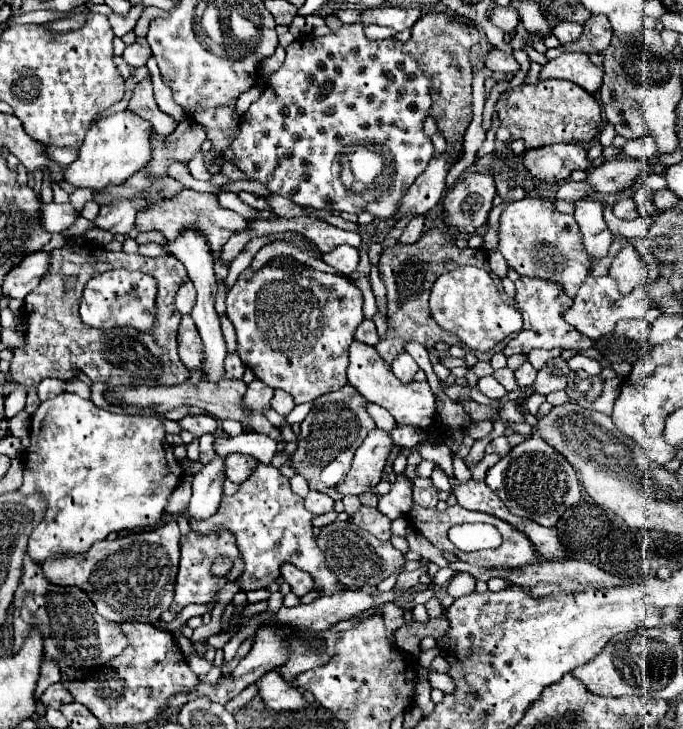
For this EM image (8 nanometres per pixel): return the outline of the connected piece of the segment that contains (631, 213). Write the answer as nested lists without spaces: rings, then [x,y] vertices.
[[[622,198],[614,204],[614,214],[622,220],[634,220],[636,218],[636,200],[634,198]]]

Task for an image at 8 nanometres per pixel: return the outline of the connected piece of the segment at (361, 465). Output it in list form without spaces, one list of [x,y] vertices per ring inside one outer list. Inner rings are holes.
[[[374,428],[362,446],[356,450],[350,472],[342,484],[336,484],[336,490],[344,496],[348,494],[364,494],[370,492],[382,478],[386,458],[392,448],[392,438],[388,432]]]

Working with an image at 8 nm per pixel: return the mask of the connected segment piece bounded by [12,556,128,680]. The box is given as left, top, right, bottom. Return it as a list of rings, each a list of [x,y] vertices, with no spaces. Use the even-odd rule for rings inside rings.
[[[28,556],[24,558],[22,584],[14,594],[12,606],[14,606],[12,650],[20,650],[26,634],[30,634],[30,630],[36,628],[44,638],[44,658],[58,662],[62,678],[82,680],[86,670],[104,666],[110,658],[118,656],[128,646],[128,640],[122,634],[120,624],[102,618],[84,590],[50,584],[42,574],[40,564],[32,562]]]

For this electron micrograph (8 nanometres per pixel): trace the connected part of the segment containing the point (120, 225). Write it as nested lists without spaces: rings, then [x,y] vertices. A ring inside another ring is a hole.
[[[134,198],[134,200],[118,200],[112,204],[106,204],[100,208],[100,214],[96,216],[94,224],[96,228],[108,230],[112,234],[120,234],[120,236],[128,236],[130,230],[134,228],[134,218],[136,212],[146,208],[148,202],[142,198]]]

